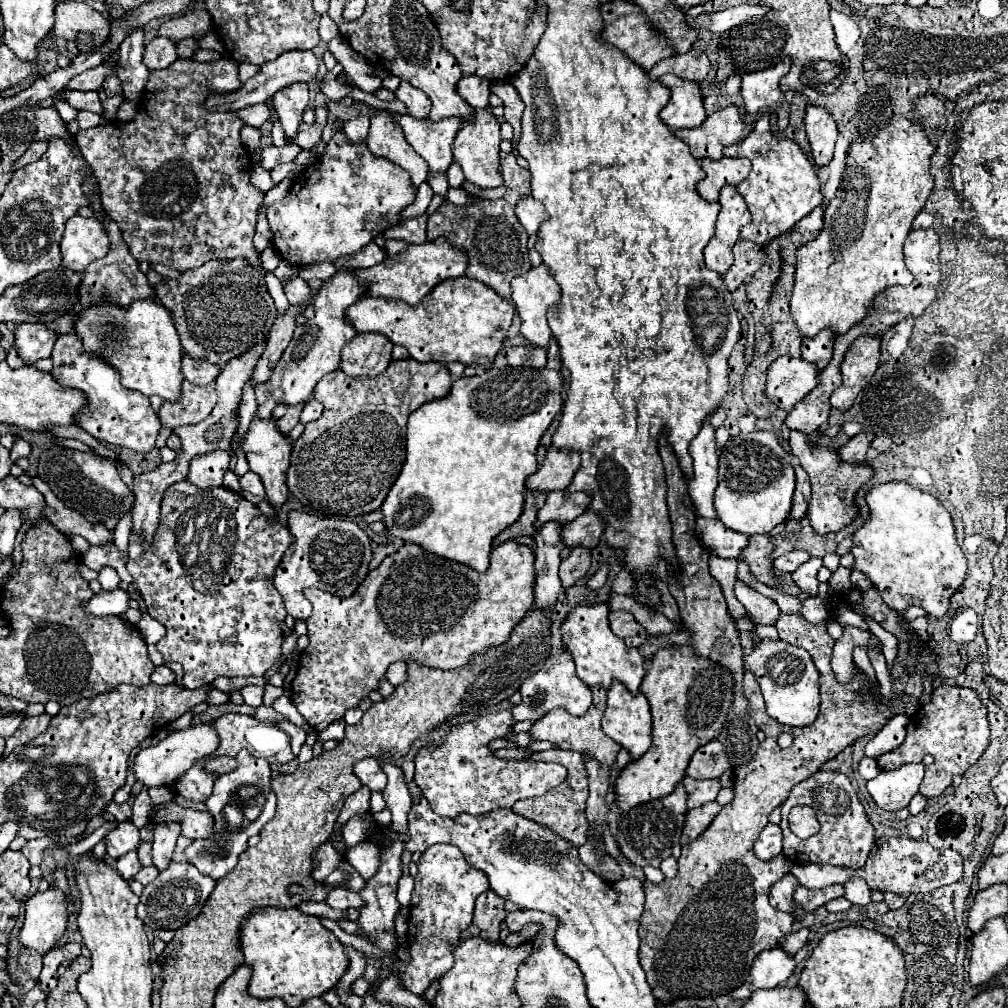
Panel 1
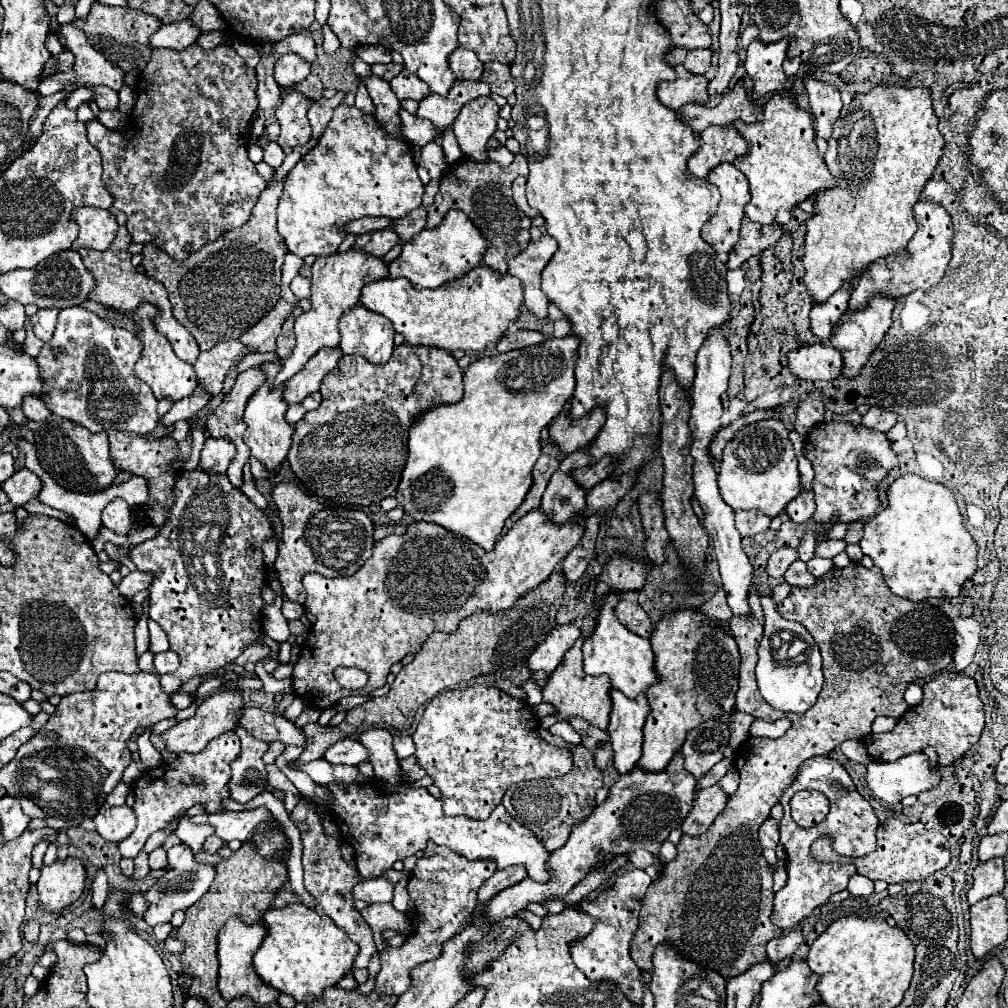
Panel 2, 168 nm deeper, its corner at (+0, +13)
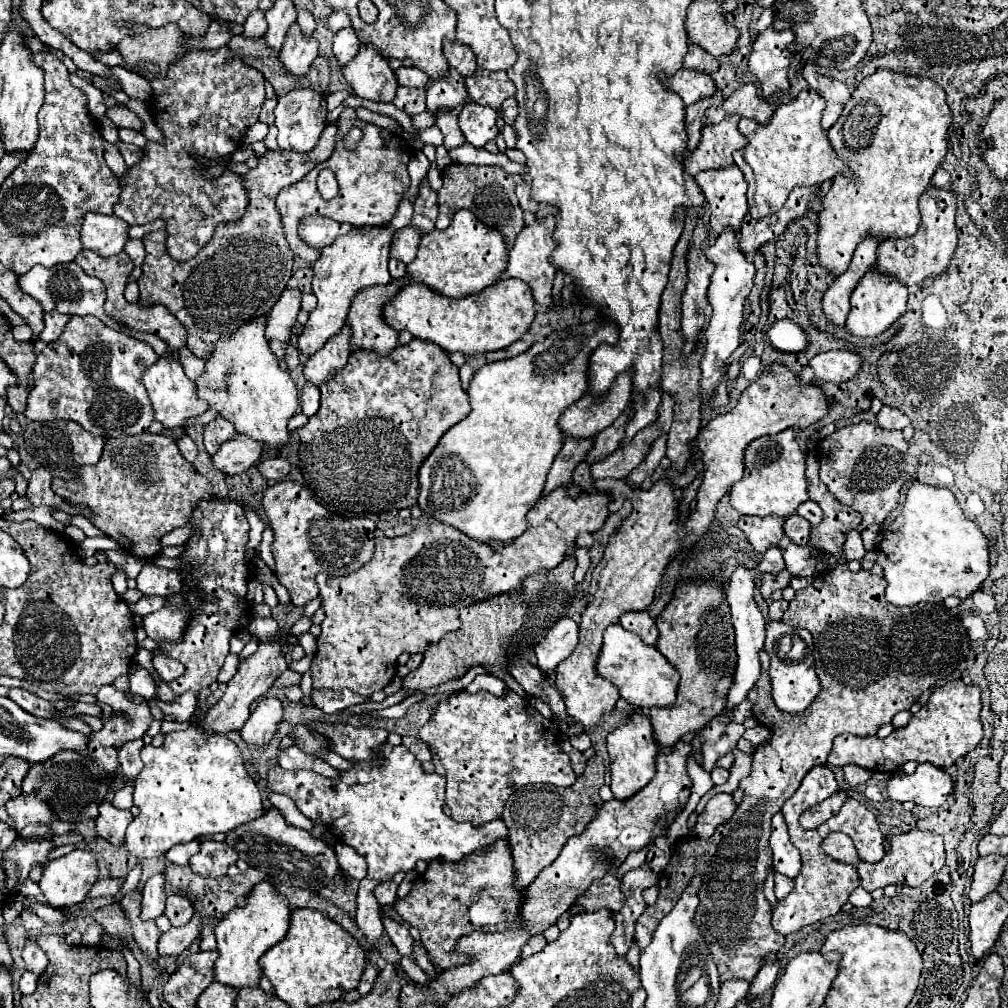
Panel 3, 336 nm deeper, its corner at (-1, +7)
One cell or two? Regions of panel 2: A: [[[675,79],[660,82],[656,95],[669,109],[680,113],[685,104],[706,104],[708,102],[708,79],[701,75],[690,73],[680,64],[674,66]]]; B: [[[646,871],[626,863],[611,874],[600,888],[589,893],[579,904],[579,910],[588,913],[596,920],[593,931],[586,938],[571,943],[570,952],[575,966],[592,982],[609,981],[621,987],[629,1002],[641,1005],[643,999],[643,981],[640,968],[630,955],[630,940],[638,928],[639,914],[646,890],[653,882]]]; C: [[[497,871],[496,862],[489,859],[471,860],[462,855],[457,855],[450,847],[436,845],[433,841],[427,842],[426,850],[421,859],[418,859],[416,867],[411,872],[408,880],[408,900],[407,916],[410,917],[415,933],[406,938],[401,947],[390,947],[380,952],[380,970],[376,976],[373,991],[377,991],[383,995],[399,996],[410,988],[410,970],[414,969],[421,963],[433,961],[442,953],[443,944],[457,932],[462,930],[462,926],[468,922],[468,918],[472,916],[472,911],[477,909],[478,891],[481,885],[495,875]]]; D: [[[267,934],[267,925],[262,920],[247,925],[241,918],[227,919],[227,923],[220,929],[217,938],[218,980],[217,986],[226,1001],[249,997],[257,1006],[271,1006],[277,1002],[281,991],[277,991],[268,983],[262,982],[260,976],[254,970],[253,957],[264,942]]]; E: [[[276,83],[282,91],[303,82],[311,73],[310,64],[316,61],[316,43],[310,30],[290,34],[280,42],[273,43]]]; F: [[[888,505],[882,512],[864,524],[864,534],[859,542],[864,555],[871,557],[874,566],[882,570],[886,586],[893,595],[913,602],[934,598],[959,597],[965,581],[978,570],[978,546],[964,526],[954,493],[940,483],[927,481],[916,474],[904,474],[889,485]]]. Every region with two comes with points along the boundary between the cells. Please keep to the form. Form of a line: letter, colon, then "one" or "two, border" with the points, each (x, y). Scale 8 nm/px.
A: one
B: one
C: one
D: one
E: two, border (277, 59), (285, 53), (297, 53), (309, 64)
F: one

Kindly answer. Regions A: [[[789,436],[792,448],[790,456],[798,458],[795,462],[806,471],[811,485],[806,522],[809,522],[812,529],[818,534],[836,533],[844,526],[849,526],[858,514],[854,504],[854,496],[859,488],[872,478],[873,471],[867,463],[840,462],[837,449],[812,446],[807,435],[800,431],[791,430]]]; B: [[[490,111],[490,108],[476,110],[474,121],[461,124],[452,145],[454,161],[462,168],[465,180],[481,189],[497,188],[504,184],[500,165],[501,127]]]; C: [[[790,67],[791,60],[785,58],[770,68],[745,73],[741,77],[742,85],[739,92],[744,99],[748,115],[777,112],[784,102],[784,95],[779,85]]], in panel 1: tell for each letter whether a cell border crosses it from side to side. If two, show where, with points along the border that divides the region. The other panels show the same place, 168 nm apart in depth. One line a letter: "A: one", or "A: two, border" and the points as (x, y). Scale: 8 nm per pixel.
A: one
B: one
C: one

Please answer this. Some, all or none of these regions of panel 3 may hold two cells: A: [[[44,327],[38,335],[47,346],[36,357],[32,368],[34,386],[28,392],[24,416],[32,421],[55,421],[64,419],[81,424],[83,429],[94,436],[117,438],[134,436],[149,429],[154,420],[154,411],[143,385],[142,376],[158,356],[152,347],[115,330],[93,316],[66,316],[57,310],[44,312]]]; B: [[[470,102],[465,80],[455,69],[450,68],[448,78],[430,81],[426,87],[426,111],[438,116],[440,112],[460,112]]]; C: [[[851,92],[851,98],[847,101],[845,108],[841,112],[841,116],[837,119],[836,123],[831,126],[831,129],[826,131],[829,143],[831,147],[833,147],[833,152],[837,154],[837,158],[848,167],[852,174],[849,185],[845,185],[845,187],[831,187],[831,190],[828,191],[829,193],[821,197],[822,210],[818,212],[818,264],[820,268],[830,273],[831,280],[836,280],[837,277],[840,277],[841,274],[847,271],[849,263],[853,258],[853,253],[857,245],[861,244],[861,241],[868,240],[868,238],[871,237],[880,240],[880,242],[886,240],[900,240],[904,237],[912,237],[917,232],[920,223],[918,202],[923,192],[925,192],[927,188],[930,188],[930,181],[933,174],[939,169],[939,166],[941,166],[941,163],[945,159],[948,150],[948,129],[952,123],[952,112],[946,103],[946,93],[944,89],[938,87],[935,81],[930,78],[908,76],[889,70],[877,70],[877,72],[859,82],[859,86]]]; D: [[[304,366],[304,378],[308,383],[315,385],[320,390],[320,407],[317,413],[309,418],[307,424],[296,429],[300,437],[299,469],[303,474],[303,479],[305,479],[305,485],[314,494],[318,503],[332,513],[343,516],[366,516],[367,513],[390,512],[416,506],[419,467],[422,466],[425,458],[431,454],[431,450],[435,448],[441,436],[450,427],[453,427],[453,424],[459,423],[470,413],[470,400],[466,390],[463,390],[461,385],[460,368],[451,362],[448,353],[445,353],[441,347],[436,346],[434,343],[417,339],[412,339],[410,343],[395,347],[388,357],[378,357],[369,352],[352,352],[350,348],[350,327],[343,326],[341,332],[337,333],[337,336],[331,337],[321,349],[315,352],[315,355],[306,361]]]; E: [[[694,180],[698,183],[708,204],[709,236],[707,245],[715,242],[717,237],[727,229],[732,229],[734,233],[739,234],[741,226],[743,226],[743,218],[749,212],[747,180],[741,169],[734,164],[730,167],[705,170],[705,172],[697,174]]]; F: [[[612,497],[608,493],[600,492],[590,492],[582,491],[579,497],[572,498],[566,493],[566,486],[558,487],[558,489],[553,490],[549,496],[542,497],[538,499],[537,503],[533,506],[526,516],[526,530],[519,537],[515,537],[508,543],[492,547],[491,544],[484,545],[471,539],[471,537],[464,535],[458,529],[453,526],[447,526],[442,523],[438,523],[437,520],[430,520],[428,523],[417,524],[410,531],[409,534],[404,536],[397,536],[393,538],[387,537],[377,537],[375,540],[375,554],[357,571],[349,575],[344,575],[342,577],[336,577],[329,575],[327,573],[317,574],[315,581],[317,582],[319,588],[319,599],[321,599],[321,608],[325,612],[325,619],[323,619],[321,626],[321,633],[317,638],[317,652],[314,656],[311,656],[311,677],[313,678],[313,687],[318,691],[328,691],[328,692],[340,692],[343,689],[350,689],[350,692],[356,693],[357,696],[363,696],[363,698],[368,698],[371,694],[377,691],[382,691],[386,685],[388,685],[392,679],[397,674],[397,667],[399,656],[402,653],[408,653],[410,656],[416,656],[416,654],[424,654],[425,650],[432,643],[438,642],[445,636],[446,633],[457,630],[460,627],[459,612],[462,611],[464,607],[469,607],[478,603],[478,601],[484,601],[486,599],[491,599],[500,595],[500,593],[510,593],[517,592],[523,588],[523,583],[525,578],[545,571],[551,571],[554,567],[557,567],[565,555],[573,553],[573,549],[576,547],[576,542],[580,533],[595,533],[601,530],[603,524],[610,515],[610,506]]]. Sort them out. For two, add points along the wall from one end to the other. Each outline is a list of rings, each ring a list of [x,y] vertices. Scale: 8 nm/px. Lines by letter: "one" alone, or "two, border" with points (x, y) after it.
A: two, border (70, 316), (58, 337), (46, 343)
B: one
C: one
D: two, border (351, 351), (346, 363), (332, 378), (317, 387)
E: one
F: one

